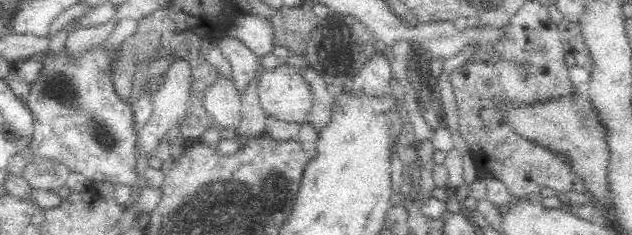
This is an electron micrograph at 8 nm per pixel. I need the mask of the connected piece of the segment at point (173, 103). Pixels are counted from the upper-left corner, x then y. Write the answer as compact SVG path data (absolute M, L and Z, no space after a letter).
M182 57L176 58L165 71L165 82L158 87L158 92L154 96L152 116L145 127L139 131L138 148L141 149L136 150L138 156L146 154L149 157L148 153L158 146L160 140L166 136L167 131L174 125L181 125L181 121L187 113L188 99L191 97L192 73L191 62Z

